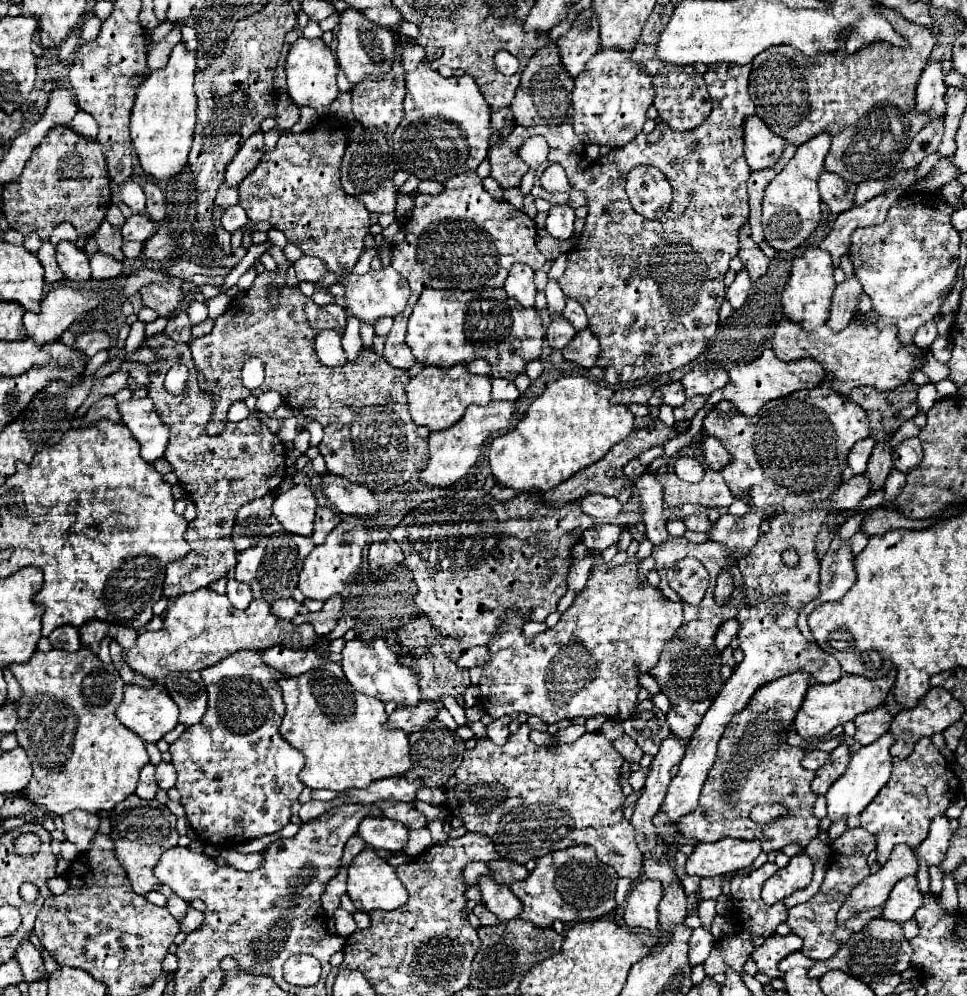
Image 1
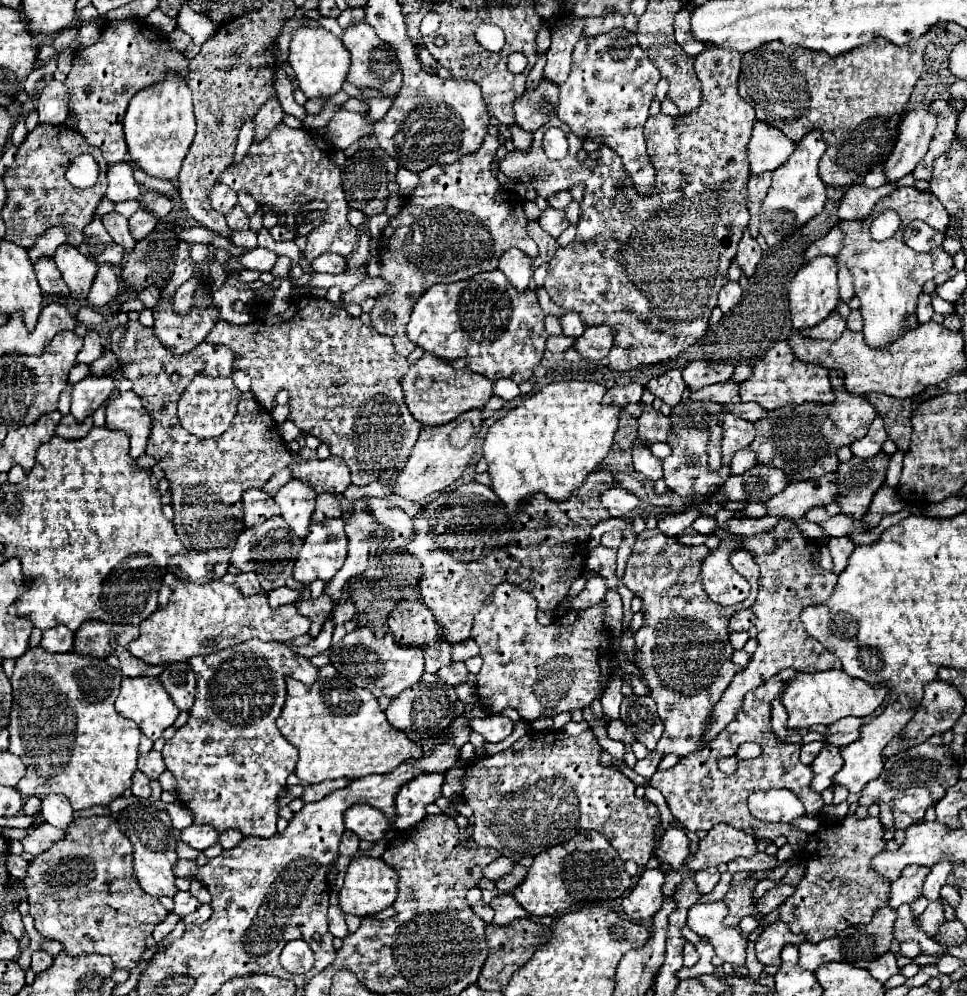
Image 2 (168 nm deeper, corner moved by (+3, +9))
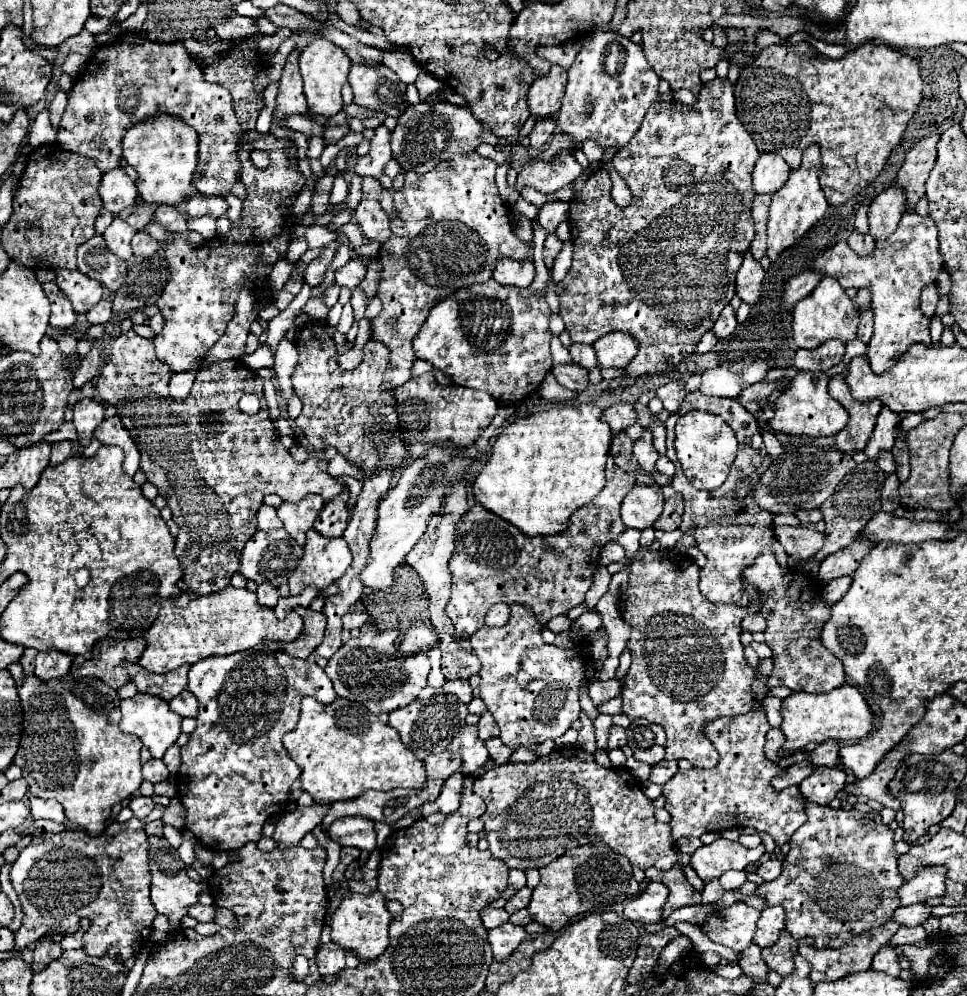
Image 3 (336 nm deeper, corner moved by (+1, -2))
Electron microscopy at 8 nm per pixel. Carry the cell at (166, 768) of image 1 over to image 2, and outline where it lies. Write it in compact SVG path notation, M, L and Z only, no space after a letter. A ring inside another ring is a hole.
M150 750L146 756L138 758L138 768L150 778L150 780L158 780L158 776L166 770L162 754L156 750Z

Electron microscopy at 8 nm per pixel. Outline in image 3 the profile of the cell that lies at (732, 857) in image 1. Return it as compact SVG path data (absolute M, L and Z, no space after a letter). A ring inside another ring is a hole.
M718 837L714 843L696 849L692 853L690 865L698 873L698 877L708 883L712 879L718 879L728 869L744 869L748 863L758 861L762 855L764 845L746 849L738 841Z

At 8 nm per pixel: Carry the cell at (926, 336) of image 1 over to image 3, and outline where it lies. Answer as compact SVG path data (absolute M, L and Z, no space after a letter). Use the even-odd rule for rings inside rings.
M930 283L928 287L924 287L922 295L920 295L920 309L926 317L932 317L936 311L936 303L938 303L938 293L936 293L936 283Z

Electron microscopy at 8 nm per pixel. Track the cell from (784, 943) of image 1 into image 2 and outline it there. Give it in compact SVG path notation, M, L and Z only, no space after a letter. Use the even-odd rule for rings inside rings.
M776 920L768 928L764 928L760 938L756 940L756 956L762 964L780 966L780 950L786 944L800 944L800 942L804 942L802 934L790 932L788 924Z

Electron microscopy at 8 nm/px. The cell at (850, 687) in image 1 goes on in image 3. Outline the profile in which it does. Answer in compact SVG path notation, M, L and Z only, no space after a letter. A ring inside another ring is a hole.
M840 685L830 693L792 693L782 701L782 733L786 735L786 743L782 745L786 751L794 753L808 743L824 743L828 739L850 741L860 739L868 731L872 731L872 711L860 691L852 685Z

